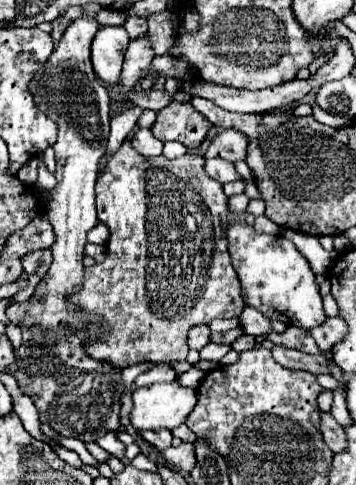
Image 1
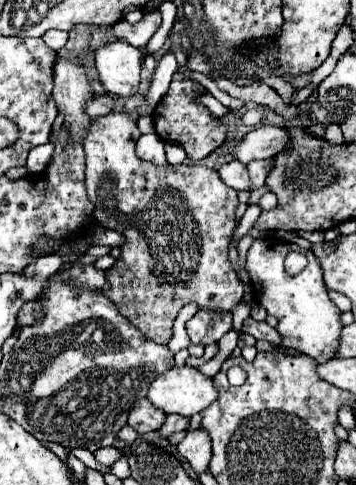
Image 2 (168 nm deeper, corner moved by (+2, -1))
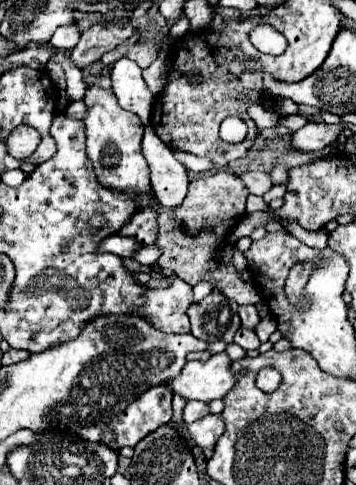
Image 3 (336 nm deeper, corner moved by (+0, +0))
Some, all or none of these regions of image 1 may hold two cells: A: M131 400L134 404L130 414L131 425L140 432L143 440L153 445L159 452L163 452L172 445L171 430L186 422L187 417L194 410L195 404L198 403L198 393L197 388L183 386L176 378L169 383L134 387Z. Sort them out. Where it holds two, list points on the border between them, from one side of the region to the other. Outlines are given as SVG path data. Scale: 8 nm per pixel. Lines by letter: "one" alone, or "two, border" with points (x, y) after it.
A: two, border (170, 430), (162, 427), (143, 429), (140, 432)

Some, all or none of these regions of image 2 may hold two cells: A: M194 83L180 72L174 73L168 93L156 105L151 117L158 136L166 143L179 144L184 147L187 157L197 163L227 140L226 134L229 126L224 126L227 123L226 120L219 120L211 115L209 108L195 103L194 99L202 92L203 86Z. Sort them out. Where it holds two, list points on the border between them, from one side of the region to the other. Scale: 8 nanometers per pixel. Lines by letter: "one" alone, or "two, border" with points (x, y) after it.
A: one

